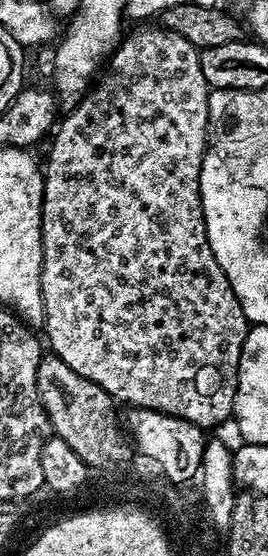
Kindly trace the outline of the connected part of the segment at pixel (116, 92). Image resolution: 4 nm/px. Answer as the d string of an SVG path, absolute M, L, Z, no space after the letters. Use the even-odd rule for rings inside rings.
M148 25L145 27L148 27L145 31L134 32L129 39L127 36L117 46L110 56L110 66L107 68L107 71L109 70L108 76L101 83L99 80L95 84L94 89L89 90L88 94L67 112L68 116L65 119L63 116L59 120L58 126L51 136L51 139L53 139L52 148L48 151L48 164L45 162L42 167L44 172L44 200L42 201L42 213L40 214L42 253L44 254L42 257L42 273L40 274L40 296L44 302L44 325L42 331L43 334L48 334L48 343L52 346L49 347L51 354L57 355L62 361L66 361L66 365L70 365L70 369L74 369L74 373L78 373L82 377L94 381L102 389L106 389L106 393L111 395L113 400L119 401L121 404L123 404L122 402L133 403L131 406L136 409L161 411L167 415L173 415L179 419L190 421L194 426L201 429L209 429L208 427L216 427L219 423L224 423L227 419L229 422L233 418L236 406L236 386L238 385L238 365L242 357L242 345L248 336L250 324L242 313L242 305L238 305L238 297L234 297L234 289L230 289L230 281L226 281L226 273L222 273L222 265L218 265L218 261L214 257L214 249L210 249L210 241L206 233L206 225L204 224L204 210L200 200L200 166L208 146L208 96L210 88L206 77L202 77L200 51L194 45L190 45L190 41L186 41L186 37L181 37L181 35L173 31L165 31L163 26Z

